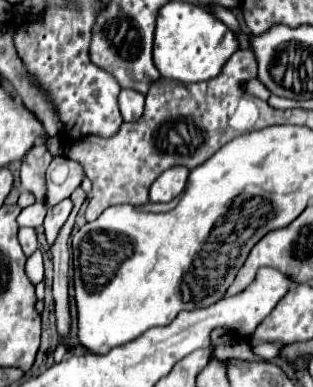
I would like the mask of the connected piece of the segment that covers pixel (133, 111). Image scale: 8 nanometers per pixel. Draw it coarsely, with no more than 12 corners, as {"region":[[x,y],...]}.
{"region":[[122,90],[118,96],[124,122],[142,116],[144,94]]}

